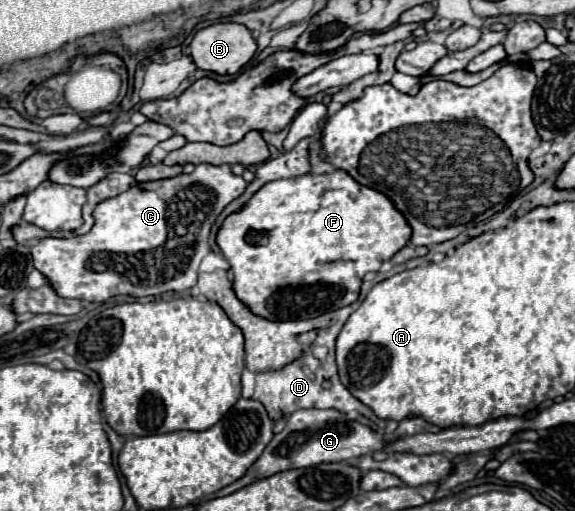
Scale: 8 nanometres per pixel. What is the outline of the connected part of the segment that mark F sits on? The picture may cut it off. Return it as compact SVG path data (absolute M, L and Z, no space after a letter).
M337 170L321 176L303 174L265 184L239 214L225 220L217 234L217 244L231 264L237 298L247 304L253 314L267 320L299 320L353 304L359 296L363 276L379 270L385 260L391 260L405 248L411 232L405 216L393 208L393 202L383 192L365 188L345 170Z

